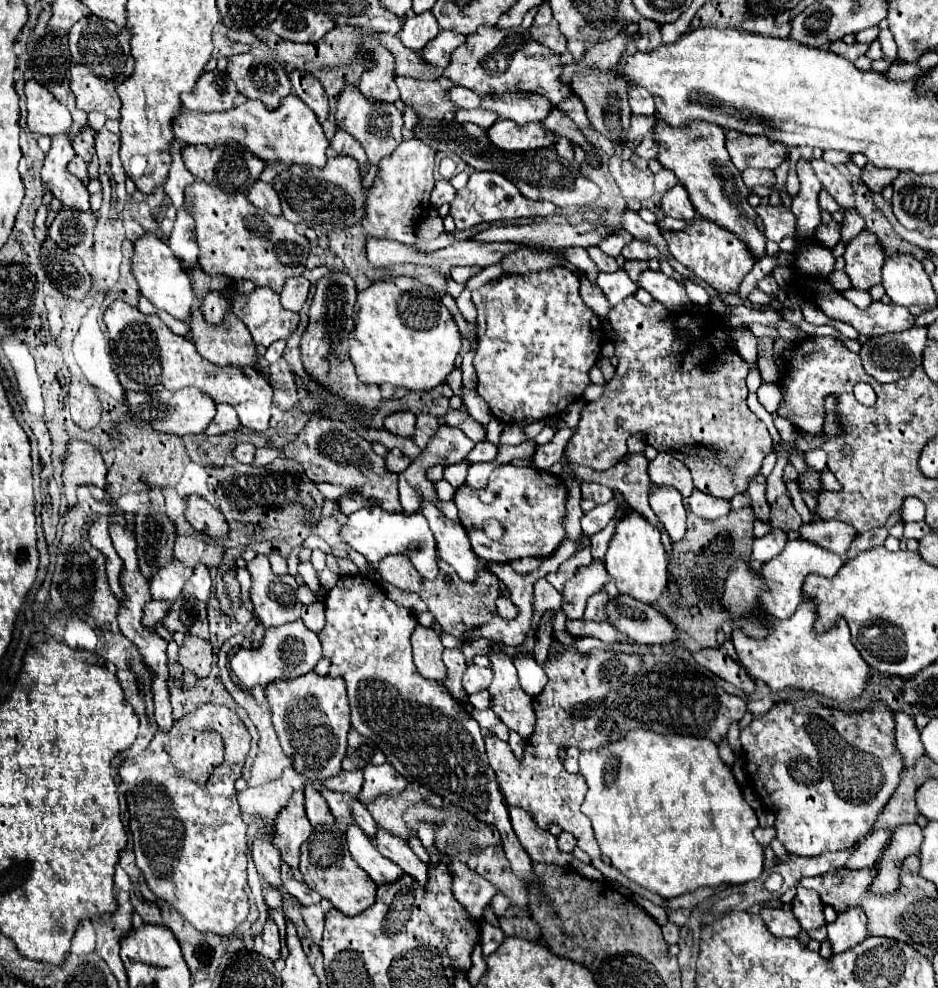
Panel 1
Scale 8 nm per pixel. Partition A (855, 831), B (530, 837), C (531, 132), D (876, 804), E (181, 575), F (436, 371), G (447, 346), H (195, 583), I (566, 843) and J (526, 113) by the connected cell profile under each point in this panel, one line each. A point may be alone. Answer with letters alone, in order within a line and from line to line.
A D
B
C
E
F G
H
I
J

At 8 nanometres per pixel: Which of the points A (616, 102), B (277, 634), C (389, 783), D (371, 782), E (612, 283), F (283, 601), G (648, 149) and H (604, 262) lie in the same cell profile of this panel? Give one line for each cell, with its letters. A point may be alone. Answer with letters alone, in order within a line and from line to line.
A
B
C D
E
F
G
H

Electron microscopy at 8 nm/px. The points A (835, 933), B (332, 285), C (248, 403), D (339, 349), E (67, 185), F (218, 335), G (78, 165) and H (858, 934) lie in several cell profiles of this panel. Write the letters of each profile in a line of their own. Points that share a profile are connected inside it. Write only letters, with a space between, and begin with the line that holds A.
A H
B D
C
E
F
G

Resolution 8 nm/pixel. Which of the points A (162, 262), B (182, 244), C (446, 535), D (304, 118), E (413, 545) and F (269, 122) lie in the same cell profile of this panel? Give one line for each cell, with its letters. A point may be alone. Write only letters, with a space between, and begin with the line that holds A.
A
B
C
D F
E

